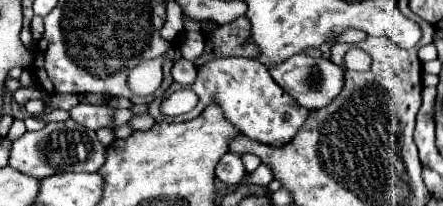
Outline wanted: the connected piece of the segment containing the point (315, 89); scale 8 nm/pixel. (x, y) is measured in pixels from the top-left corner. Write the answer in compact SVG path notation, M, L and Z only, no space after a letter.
M299 53L299 55L289 57L281 65L275 65L273 69L269 69L269 73L275 79L275 83L285 93L289 93L299 105L303 105L307 111L323 109L343 89L343 67L335 65L329 59L323 59L323 57L321 59L315 59L315 57L309 57L305 53Z

